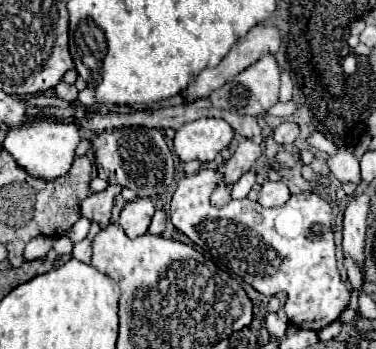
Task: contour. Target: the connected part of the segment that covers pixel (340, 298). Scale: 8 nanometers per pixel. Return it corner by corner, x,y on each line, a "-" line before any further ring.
201,169
195,175
187,175
179,181
177,191
173,193
171,205
169,205
169,217
175,229
185,233
193,243
197,243
205,253
211,255
213,263
221,269
227,269
241,277
245,283
255,287
259,293
271,297
279,291
287,293
285,313
289,321
295,327
301,329
313,329
319,331
325,325
339,319
339,315
349,307
351,293
347,285
339,277
339,269
335,265
335,243
333,243
333,207
321,199
317,193
299,193
291,195
291,199
283,207
275,209
263,209
257,201
241,199
241,201
229,201
221,209
213,207
209,203
211,191
215,189
215,183
221,181
215,169

